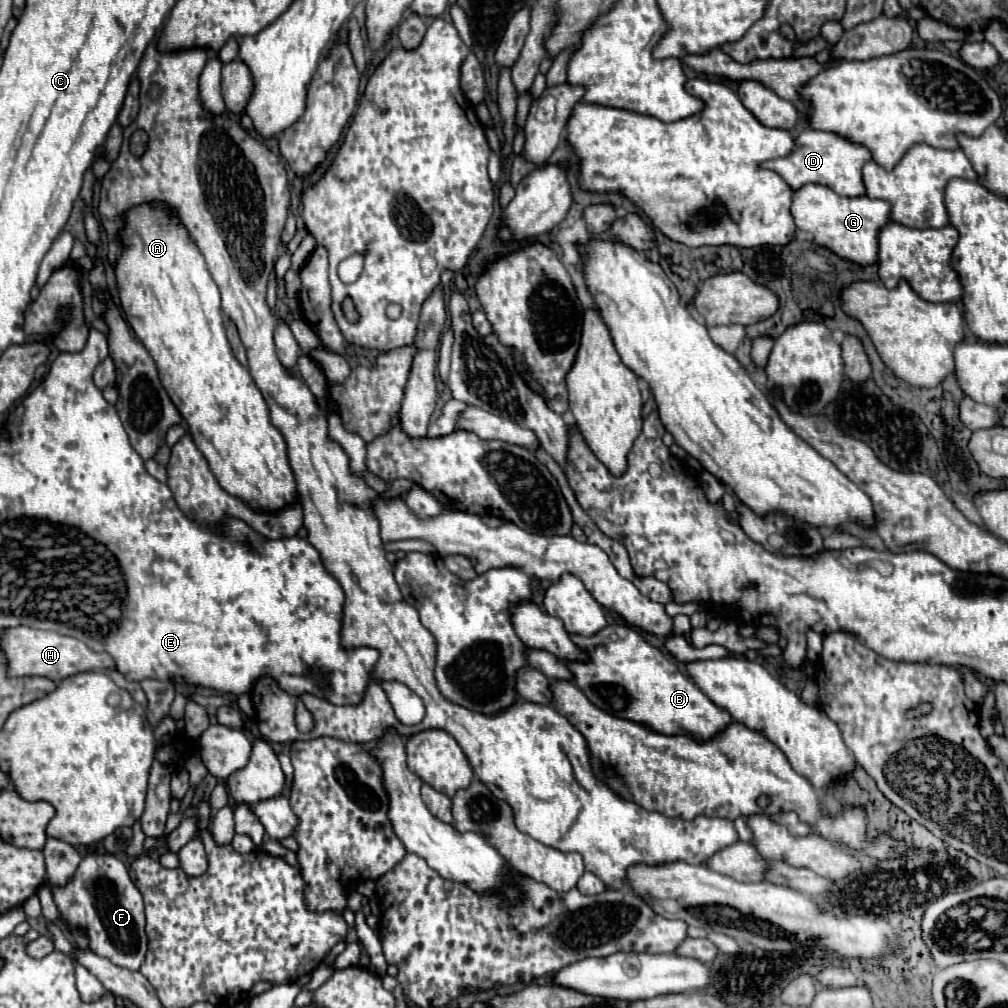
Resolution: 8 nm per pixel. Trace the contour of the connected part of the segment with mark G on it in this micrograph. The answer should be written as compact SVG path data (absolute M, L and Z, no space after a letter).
M806 184L792 194L790 214L798 230L810 232L816 246L824 246L844 260L868 266L878 260L878 230L888 224L890 204L884 200L872 200L868 196L840 196L828 186Z

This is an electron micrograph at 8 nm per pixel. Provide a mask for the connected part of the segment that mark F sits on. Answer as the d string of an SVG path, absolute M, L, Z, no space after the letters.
M112 854L86 856L66 888L52 888L60 918L72 926L84 926L90 936L90 950L128 970L140 968L148 950L144 932L142 894L130 880L126 866Z

